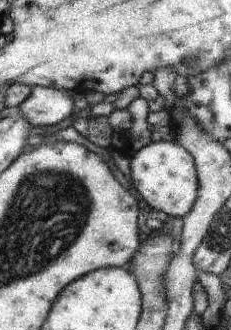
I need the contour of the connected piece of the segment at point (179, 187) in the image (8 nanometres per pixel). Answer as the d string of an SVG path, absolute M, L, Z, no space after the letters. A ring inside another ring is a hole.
M163 140L150 142L129 157L126 165L132 186L153 214L172 219L181 218L190 211L196 199L198 182L193 157L180 144Z

